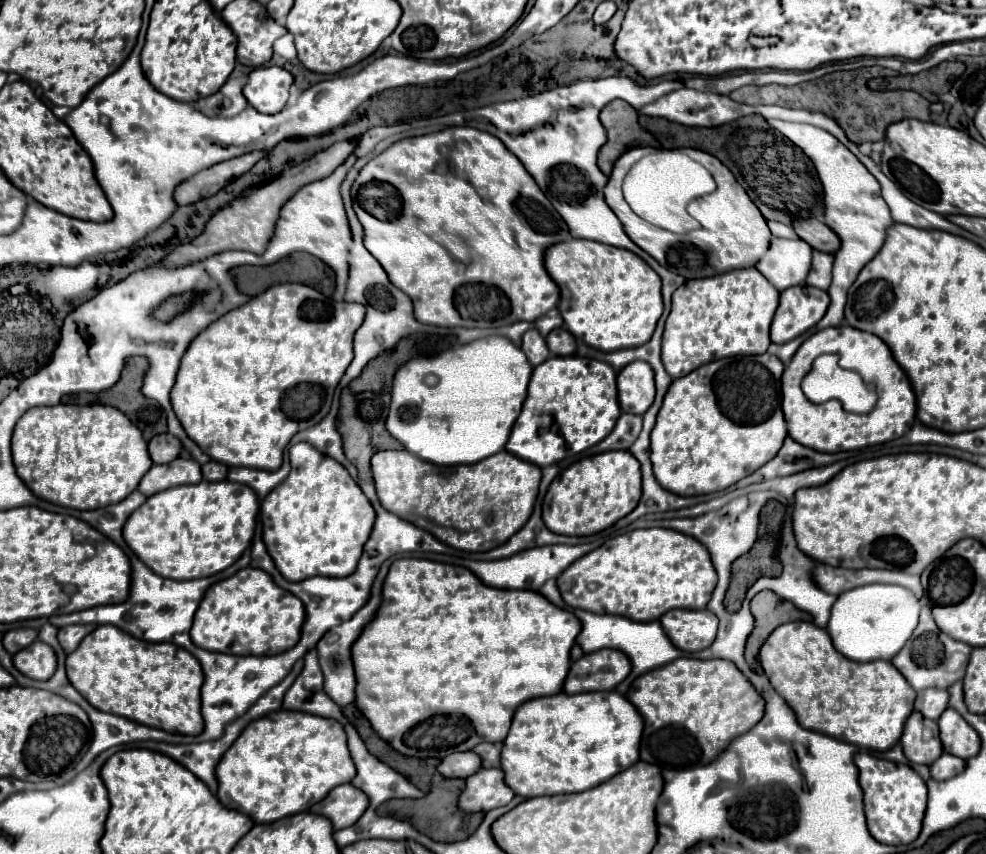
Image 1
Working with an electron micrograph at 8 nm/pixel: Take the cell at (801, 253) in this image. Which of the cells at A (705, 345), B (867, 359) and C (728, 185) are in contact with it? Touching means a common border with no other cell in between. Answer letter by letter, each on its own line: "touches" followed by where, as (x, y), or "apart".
A: touches (766, 279)
B: apart
C: touches (766, 250)

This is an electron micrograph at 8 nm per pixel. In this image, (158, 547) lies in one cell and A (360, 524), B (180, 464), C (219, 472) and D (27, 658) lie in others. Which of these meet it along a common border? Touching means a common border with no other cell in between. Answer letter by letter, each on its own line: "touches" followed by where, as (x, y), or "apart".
A: touches (258, 509)
B: touches (174, 486)
C: touches (214, 481)
D: apart

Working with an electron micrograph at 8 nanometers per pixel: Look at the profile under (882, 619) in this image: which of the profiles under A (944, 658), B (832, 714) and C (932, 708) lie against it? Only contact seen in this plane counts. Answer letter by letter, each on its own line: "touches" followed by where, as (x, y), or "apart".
A: touches (911, 633)
B: touches (846, 656)
C: apart

